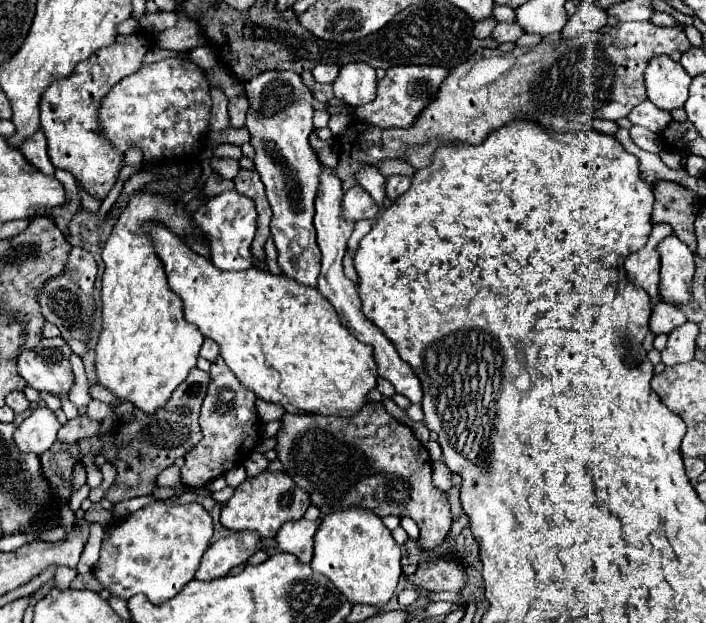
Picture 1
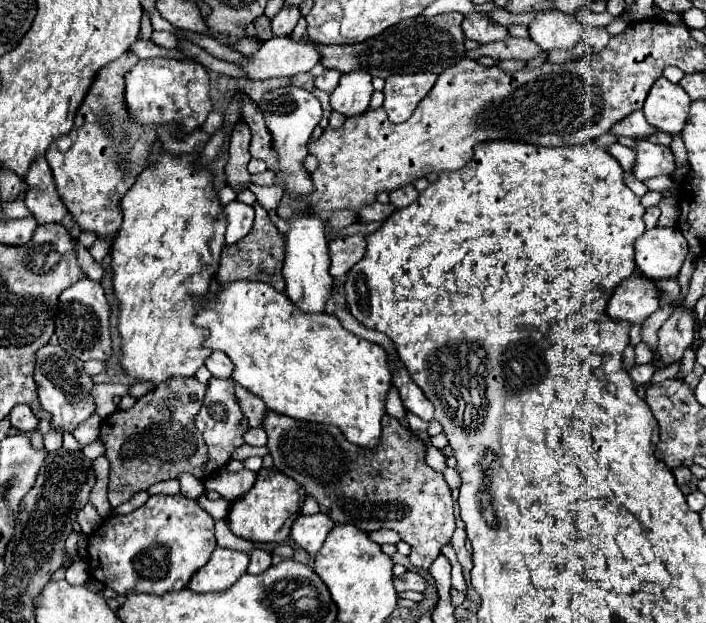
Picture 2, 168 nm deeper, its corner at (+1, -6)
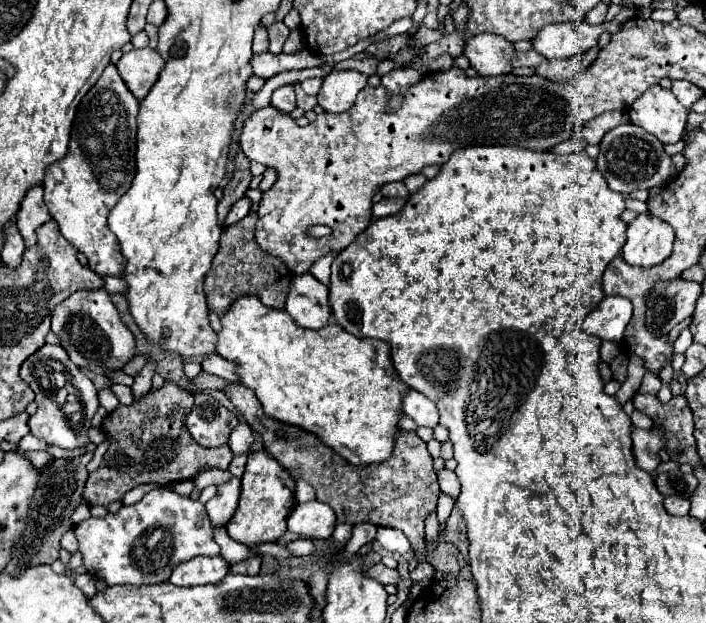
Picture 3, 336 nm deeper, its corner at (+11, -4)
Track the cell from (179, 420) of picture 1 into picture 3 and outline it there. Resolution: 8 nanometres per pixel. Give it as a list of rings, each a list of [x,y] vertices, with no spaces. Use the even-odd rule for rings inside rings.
[[[165,380],[161,388],[151,388],[133,404],[119,406],[107,414],[101,430],[109,438],[111,446],[103,456],[101,466],[89,474],[83,498],[91,504],[107,506],[115,500],[121,500],[125,492],[145,482],[171,484],[179,480],[193,480],[207,466],[227,468],[233,458],[233,452],[227,444],[205,450],[187,434],[185,418],[191,406],[193,394],[181,388],[177,382]]]

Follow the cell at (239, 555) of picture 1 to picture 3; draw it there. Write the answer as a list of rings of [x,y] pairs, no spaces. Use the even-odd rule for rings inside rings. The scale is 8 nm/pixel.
[[[221,554],[197,556],[177,566],[169,582],[175,586],[203,586],[203,584],[217,584],[225,574],[229,574],[229,564]]]

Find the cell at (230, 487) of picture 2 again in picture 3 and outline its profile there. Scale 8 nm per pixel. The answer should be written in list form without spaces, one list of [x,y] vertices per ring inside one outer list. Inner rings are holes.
[[[235,476],[229,482],[217,486],[217,494],[205,504],[213,526],[227,524],[227,520],[233,516],[239,502],[239,488],[241,488],[241,480]]]

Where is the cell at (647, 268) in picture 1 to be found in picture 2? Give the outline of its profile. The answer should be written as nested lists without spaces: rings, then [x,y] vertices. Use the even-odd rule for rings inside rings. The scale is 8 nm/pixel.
[[[639,272],[629,276],[611,296],[607,316],[629,324],[641,324],[659,308],[659,290],[655,282]]]

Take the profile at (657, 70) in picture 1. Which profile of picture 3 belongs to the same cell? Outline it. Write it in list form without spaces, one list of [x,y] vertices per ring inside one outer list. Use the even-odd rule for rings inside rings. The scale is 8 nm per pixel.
[[[659,84],[649,86],[629,108],[631,122],[657,136],[663,144],[675,144],[681,140],[687,114],[687,108],[681,106],[675,94]]]

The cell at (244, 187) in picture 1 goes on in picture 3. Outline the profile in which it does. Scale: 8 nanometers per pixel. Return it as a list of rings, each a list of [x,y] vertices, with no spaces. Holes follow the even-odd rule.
[[[249,212],[241,222],[225,228],[221,234],[219,252],[215,254],[213,266],[205,278],[207,306],[217,314],[225,312],[233,300],[237,300],[247,292],[259,296],[265,306],[271,306],[271,308],[285,306],[289,270],[283,264],[283,260],[261,250],[261,246],[255,240],[255,224],[257,224],[257,212]]]

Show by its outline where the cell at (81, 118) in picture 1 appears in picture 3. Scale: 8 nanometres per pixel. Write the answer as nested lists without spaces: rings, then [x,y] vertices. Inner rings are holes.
[[[109,62],[97,84],[81,100],[67,154],[45,168],[45,204],[57,220],[61,234],[87,256],[89,266],[99,276],[121,276],[125,266],[117,236],[109,230],[107,216],[123,192],[129,190],[135,176],[137,104],[115,64]],[[95,110],[97,114],[93,118]]]

